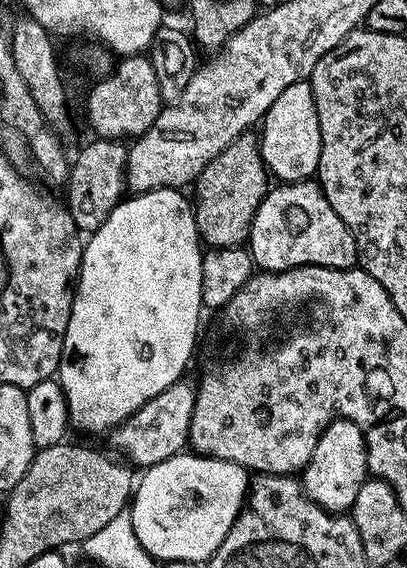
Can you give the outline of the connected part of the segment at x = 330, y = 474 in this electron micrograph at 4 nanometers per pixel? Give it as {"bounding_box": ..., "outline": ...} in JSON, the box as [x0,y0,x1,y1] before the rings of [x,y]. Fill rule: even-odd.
{"bounding_box":[302,419,370,513],"outline":[[[334,419],[318,437],[314,453],[302,472],[304,494],[322,509],[333,513],[351,512],[359,489],[370,478],[368,446],[362,429],[349,419]]]}

